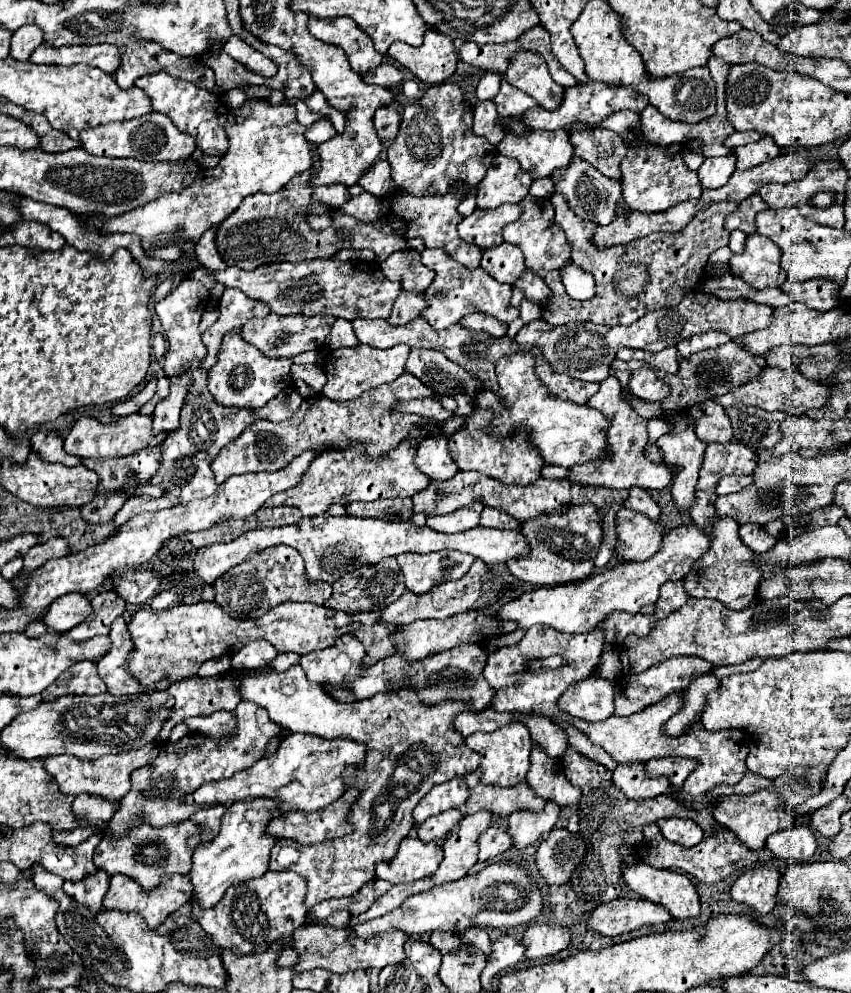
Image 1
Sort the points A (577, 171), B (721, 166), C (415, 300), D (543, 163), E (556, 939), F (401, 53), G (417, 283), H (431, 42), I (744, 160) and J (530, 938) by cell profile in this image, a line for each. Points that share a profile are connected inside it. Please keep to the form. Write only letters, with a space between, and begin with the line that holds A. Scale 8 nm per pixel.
A
B
C
D
E J
F H
G
I

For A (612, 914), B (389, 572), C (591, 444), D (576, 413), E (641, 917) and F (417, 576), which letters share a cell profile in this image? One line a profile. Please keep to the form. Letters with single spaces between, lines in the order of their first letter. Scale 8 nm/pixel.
A E
B
C D
F

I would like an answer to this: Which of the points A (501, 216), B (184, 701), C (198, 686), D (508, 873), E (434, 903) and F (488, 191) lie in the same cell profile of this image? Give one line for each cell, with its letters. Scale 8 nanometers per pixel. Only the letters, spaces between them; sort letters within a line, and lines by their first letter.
A
B C
D E
F

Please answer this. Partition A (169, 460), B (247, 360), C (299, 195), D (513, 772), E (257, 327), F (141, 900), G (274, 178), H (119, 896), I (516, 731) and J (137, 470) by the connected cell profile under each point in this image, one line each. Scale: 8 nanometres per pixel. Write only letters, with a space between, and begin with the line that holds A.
A
B
C
D I
E
F H
G
J

